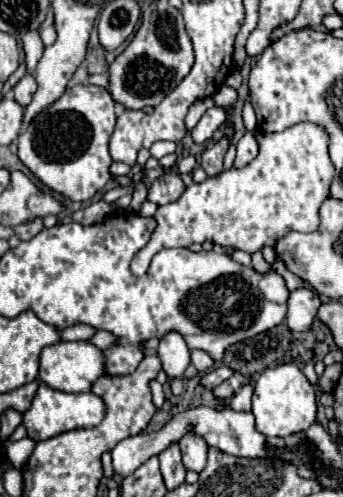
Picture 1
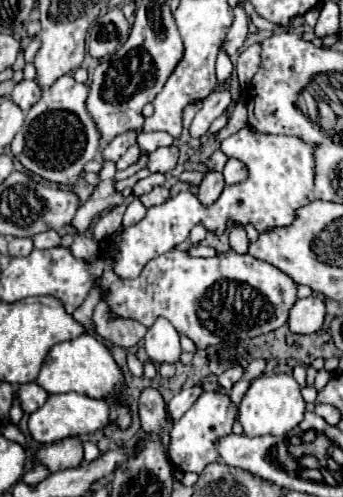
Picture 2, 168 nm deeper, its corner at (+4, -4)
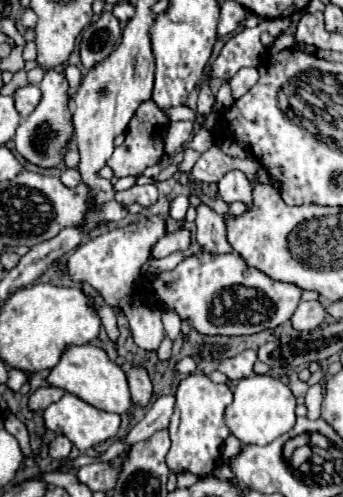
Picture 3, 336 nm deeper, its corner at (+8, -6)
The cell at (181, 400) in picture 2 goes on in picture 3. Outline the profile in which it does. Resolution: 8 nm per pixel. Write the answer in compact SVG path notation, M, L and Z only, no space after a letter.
M160 396L152 406L150 410L146 412L146 416L126 434L124 438L124 444L132 446L136 442L142 442L146 438L150 438L156 430L160 428L166 428L168 422L170 422L170 416L172 416L172 408L174 408L174 396Z

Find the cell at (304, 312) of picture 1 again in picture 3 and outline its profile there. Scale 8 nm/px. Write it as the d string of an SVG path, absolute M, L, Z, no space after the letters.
M300 302L292 316L292 326L296 330L312 330L324 322L324 316L326 310L320 302Z

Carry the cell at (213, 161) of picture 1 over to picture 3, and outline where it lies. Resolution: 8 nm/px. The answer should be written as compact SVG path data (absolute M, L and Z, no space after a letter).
M206 204L198 206L196 240L198 240L198 244L202 246L204 252L210 252L210 254L228 254L228 252L232 252L232 248L226 240L224 216L216 214Z

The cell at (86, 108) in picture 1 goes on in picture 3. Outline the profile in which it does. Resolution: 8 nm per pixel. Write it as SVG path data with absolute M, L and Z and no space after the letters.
M48 70L44 74L44 80L40 82L42 90L42 100L36 106L36 110L24 118L16 130L14 142L16 150L32 164L42 166L42 168L52 168L62 164L64 158L64 146L68 138L72 138L72 120L70 120L70 108L68 108L68 82L64 80L64 74L58 70Z

